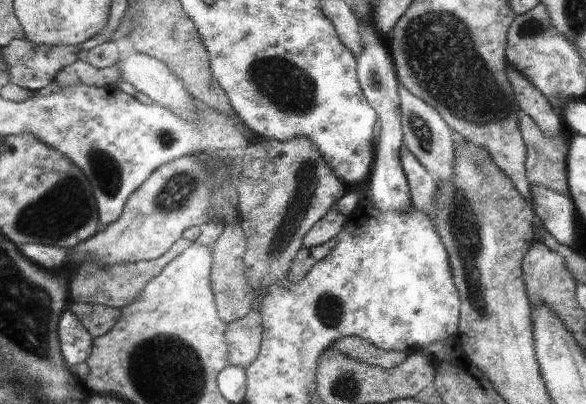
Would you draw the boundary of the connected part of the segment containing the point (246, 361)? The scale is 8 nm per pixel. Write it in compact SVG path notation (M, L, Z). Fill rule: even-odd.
M256 310L228 325L225 340L229 345L230 365L248 368L260 355L263 325Z

